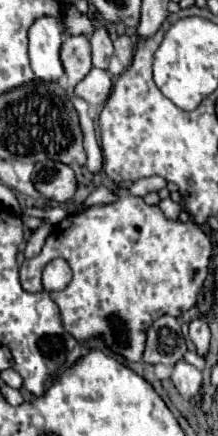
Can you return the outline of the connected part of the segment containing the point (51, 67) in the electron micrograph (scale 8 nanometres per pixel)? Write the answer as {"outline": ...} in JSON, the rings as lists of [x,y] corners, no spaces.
{"outline":[[[39,18],[29,30],[29,58],[35,76],[43,82],[57,82],[65,70],[59,58],[61,30],[53,18]]]}

